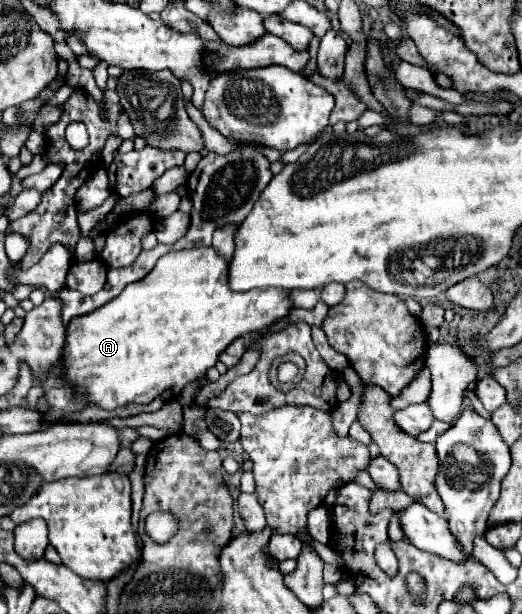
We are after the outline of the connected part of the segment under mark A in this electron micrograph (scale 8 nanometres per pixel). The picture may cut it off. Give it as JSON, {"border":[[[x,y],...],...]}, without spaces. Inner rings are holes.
{"border":[[[193,248],[193,250],[181,250],[181,252],[171,252],[163,258],[159,258],[157,266],[153,268],[153,272],[149,272],[143,280],[135,282],[135,284],[129,284],[115,300],[107,302],[105,306],[97,308],[95,312],[87,314],[87,316],[79,316],[75,320],[71,320],[69,328],[67,328],[67,344],[65,344],[65,352],[63,352],[63,364],[67,368],[65,372],[65,380],[71,382],[71,386],[85,386],[87,388],[87,398],[91,404],[97,404],[101,408],[107,408],[107,410],[115,410],[123,404],[129,404],[129,402],[135,402],[135,404],[147,404],[151,402],[153,398],[157,396],[163,396],[167,400],[171,400],[173,396],[179,398],[181,390],[197,380],[199,376],[205,376],[207,368],[215,366],[219,354],[235,340],[235,338],[241,338],[241,336],[247,336],[247,334],[253,334],[253,332],[261,332],[261,330],[267,330],[271,324],[283,320],[289,316],[289,312],[293,310],[291,308],[291,300],[287,300],[287,292],[283,292],[283,288],[257,288],[257,290],[247,290],[247,292],[235,292],[229,288],[229,260],[223,260],[223,256],[219,256],[215,252],[215,248]]]}

